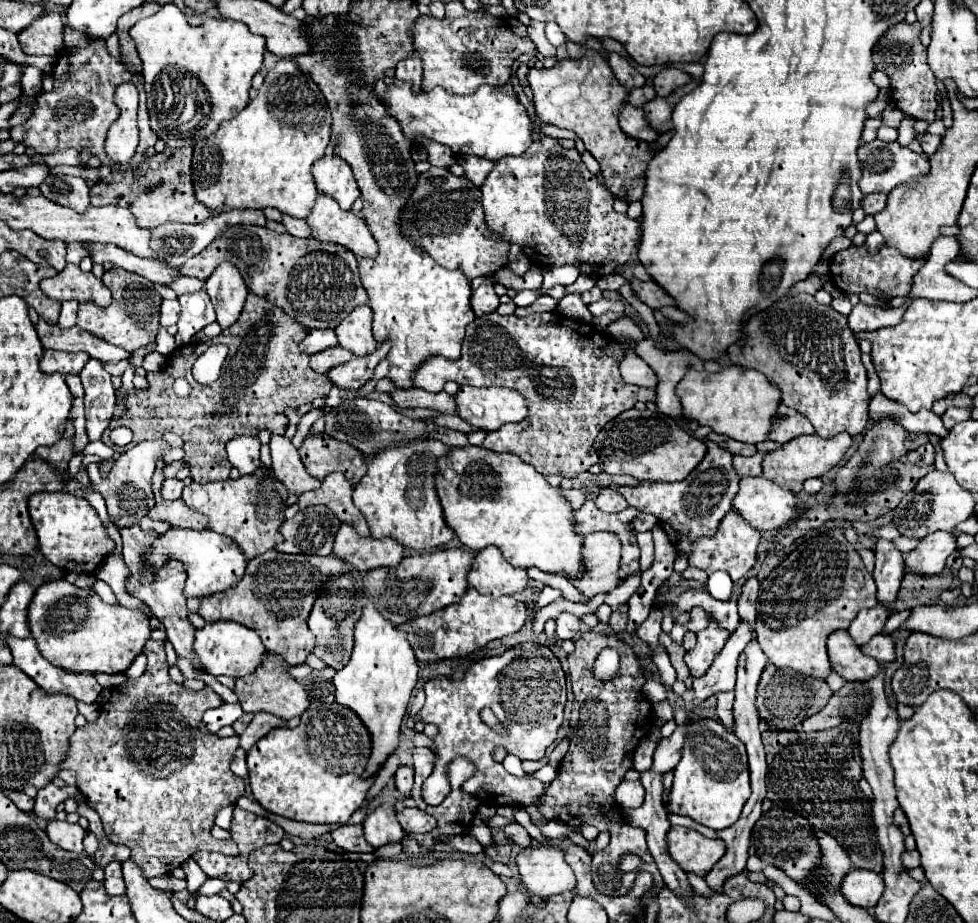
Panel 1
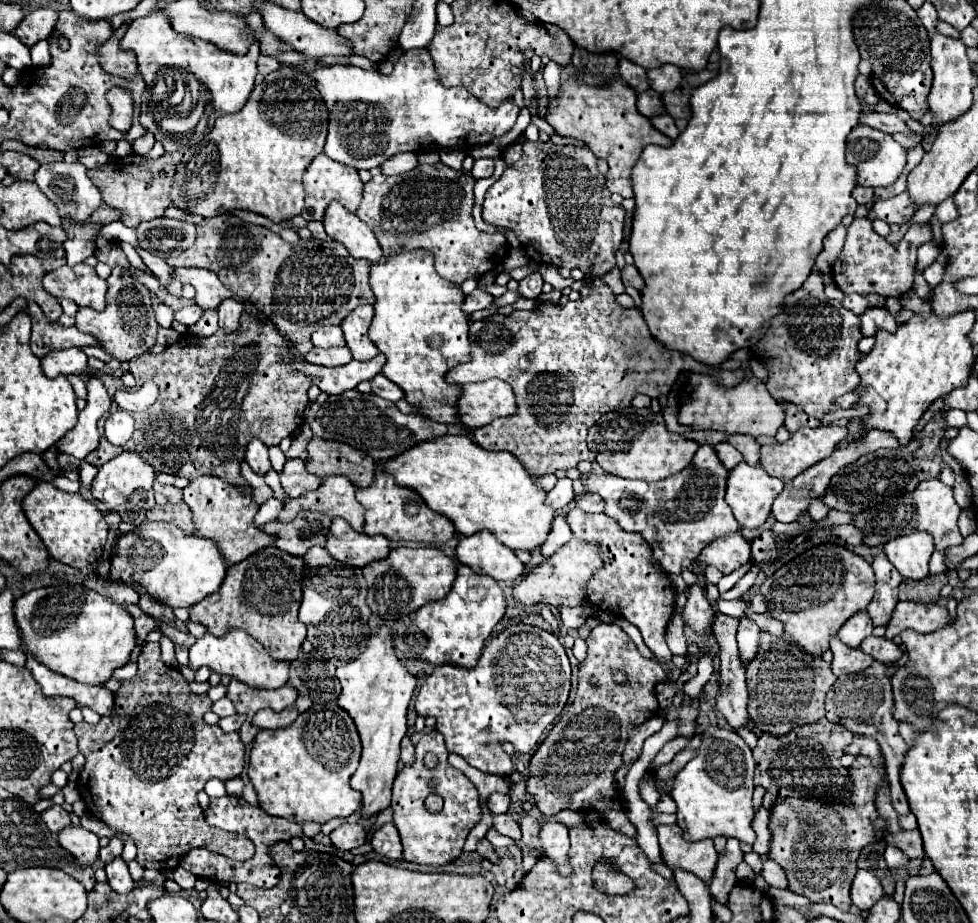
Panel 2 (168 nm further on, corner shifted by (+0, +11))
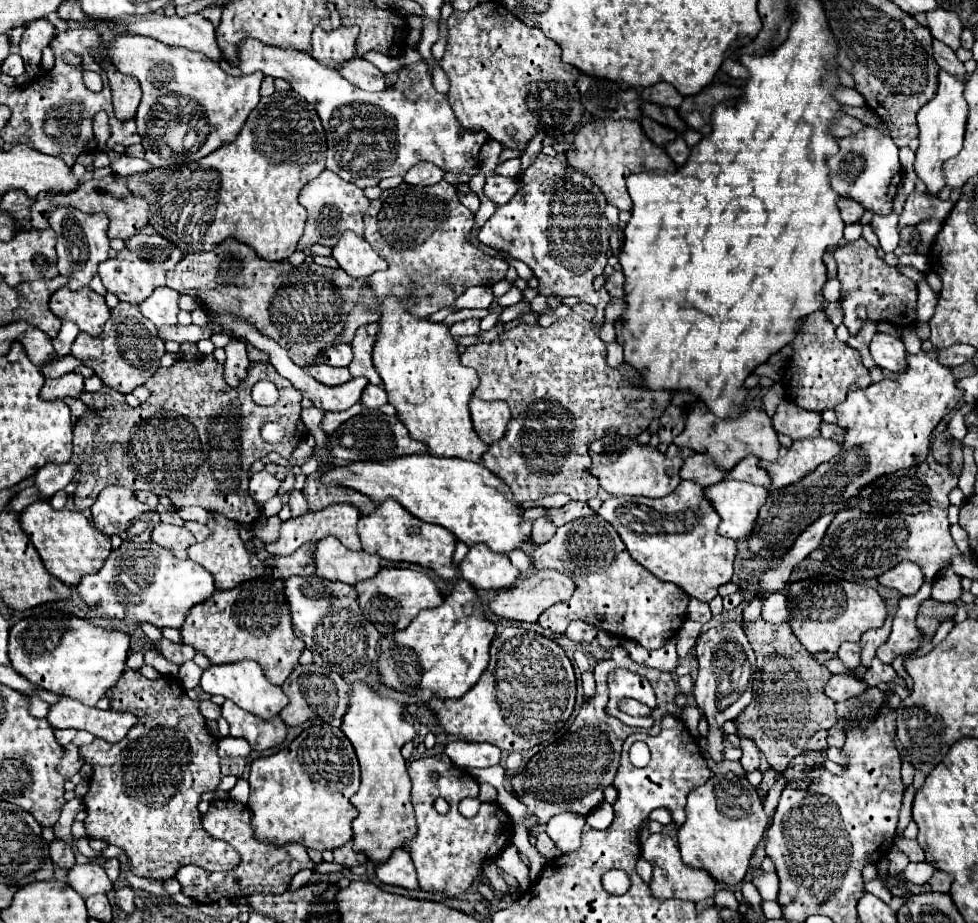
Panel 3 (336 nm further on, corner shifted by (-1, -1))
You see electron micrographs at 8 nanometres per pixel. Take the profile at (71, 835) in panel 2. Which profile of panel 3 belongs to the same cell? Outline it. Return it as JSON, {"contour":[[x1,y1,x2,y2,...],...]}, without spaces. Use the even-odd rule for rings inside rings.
{"contour":[[75,863,69,871,67,871,67,883,79,891,85,899,97,893,107,893,113,889,113,883,109,881,109,877,105,875,105,869,97,863]]}

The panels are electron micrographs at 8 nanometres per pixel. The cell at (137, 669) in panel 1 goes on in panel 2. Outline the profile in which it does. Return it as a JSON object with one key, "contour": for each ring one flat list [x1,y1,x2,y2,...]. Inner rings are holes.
{"contour":[[139,605,126,606,128,612,134,618,135,632,137,636,137,643,145,643,145,638,149,632,156,628,155,620,146,615,139,607]]}

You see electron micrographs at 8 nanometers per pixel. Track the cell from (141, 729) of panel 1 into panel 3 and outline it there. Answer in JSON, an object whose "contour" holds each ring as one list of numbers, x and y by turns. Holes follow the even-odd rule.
{"contour":[[127,669,117,685,107,693,113,701,111,709,133,713,139,721,119,743,107,743,95,739,89,745,79,747,79,755,85,763,93,765,93,775,89,777,89,791,83,797,87,819,87,837,105,839,111,845,121,847,131,861,131,871,137,877,153,877,167,881,175,877,179,867,197,865,205,871,231,871,241,865,239,853,231,845,219,845,201,827,201,815,197,805,201,795,215,791,225,775,241,777,245,771,243,757,219,757,217,739,209,735,205,727,205,717,199,711,199,701,191,701,177,679,147,679,139,671]]}

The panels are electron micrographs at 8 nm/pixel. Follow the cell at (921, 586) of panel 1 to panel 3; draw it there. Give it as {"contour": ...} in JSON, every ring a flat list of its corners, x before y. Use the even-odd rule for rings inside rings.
{"contour":[[927,599,921,603,917,611,917,625,925,635,935,635,937,627,943,619,955,615,955,603,941,603,935,599]]}

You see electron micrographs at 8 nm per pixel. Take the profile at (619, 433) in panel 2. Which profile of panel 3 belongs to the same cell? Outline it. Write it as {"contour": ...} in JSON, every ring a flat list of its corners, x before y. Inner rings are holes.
{"contour":[[609,433,601,439,597,439,595,443,591,443,589,447,589,455,591,455,591,475,595,475,601,483,601,487,611,493,611,495,643,495,643,497,665,497,669,495,679,483,681,483,681,467,683,467,683,457,667,457,665,453,661,453,657,447,651,445,641,445,637,439,631,437,623,437,619,433]]}

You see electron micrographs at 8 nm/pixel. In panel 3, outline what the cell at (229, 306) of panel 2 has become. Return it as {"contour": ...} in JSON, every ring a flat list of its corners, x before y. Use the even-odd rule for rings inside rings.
{"contour":[[231,337,231,341,225,345,225,381,229,385,237,385,247,371,249,357,247,357,247,343,239,337]]}

